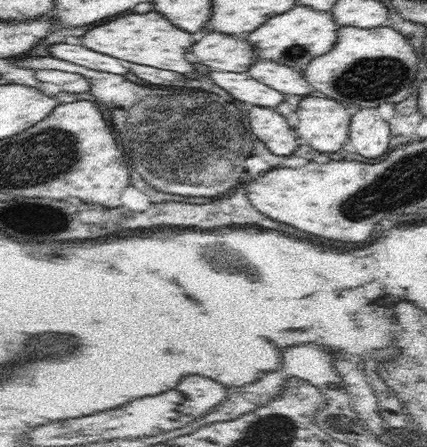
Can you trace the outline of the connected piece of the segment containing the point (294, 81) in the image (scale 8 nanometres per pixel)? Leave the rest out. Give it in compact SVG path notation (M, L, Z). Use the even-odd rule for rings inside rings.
M256 59L247 72L249 77L257 79L261 84L265 84L284 95L305 97L309 95L311 88L305 79L303 69L304 67L293 69L293 67L269 59Z

